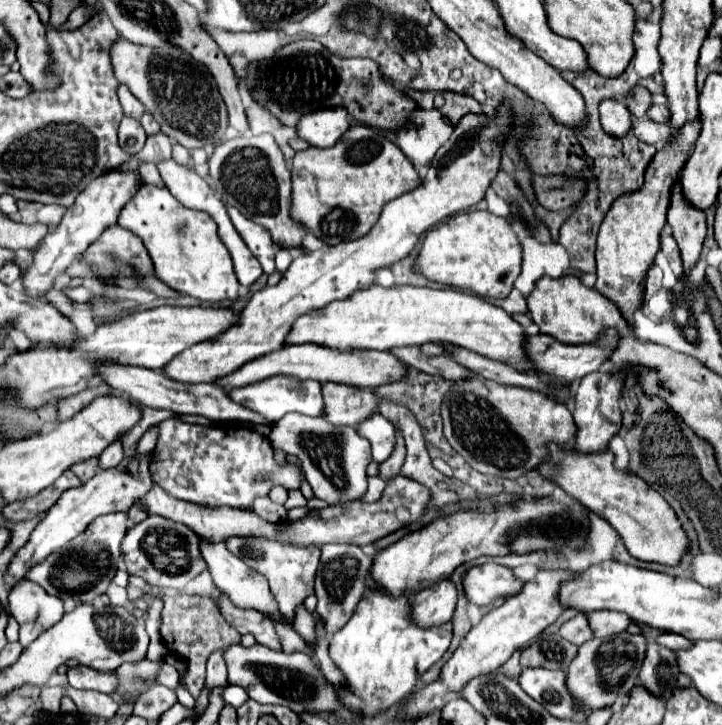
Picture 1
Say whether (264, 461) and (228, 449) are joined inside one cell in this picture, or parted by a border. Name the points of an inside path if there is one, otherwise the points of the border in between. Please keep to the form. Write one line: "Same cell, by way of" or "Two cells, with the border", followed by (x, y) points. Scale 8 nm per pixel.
Same cell, by way of (244, 455)

